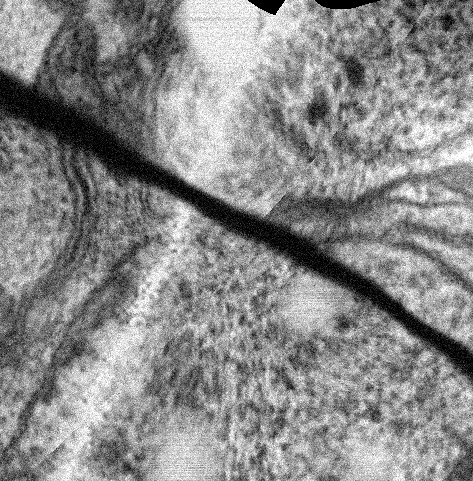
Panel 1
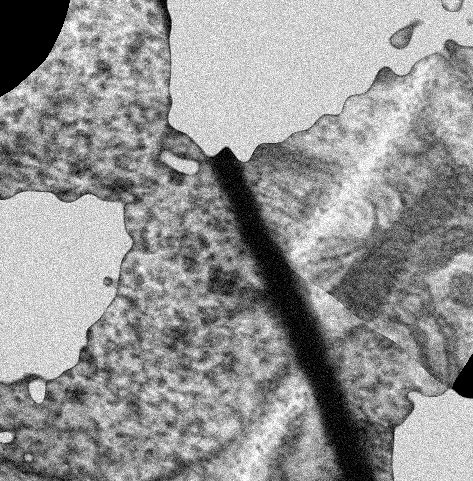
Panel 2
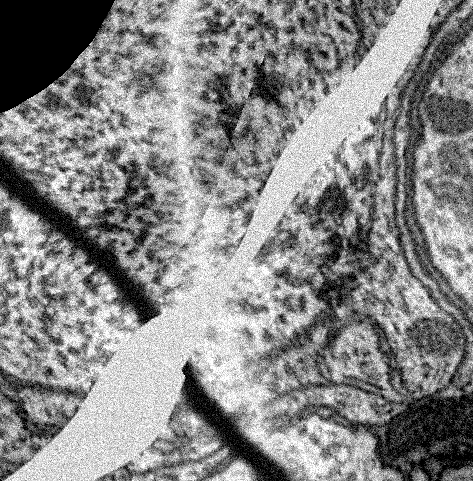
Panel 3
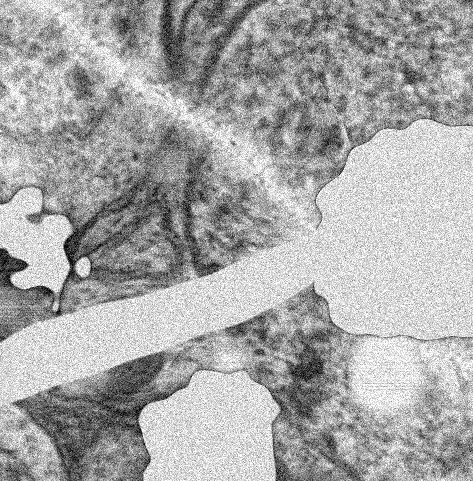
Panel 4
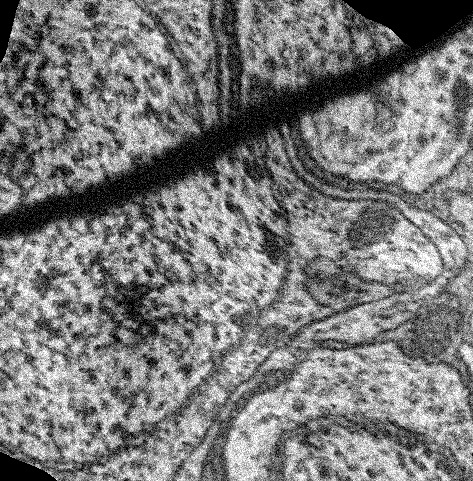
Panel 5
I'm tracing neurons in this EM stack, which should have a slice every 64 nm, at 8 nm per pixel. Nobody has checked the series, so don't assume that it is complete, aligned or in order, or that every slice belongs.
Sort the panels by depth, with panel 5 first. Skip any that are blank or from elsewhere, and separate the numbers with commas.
5, 2, 3, 4, 1

